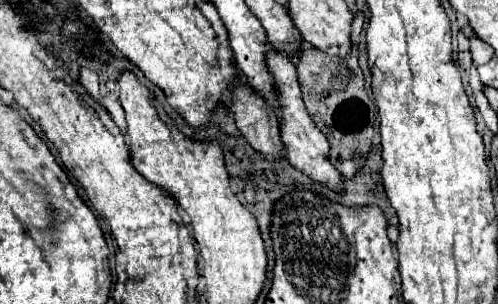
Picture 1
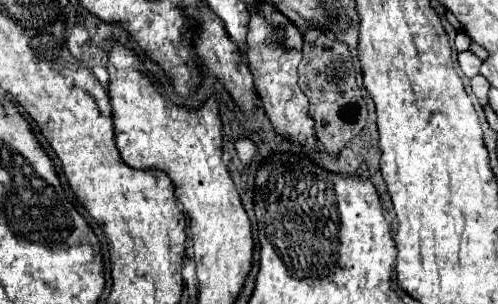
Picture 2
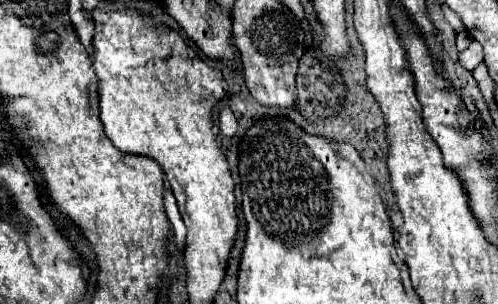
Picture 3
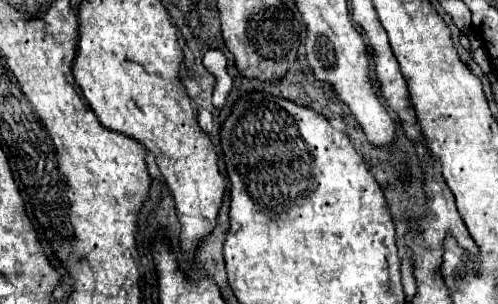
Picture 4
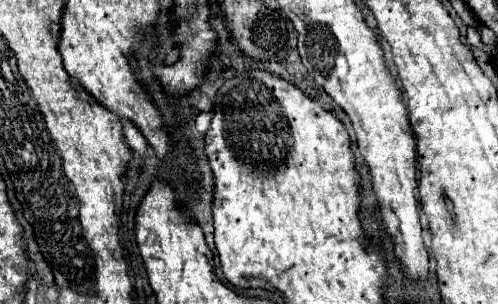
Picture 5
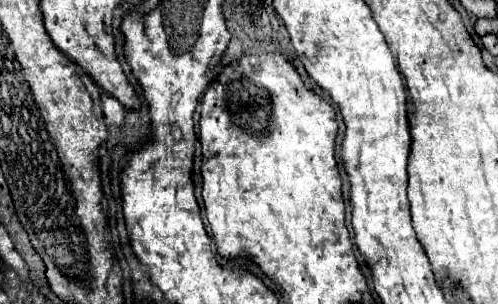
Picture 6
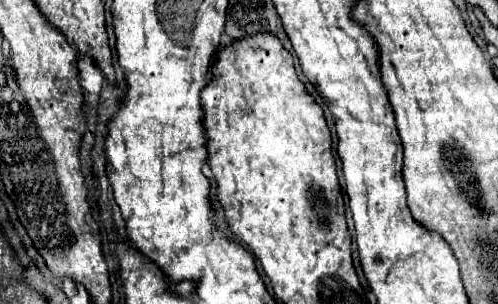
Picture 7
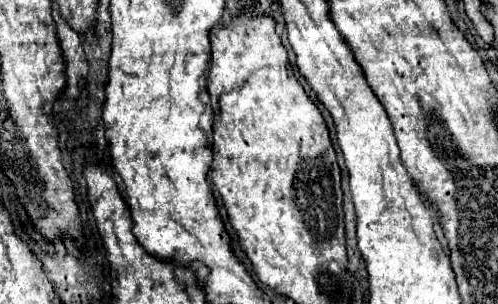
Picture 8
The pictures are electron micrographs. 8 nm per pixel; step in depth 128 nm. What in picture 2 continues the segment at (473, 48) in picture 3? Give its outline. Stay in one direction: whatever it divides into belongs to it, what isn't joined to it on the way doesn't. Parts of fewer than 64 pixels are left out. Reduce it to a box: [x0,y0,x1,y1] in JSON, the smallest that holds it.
[458,50,482,78]

